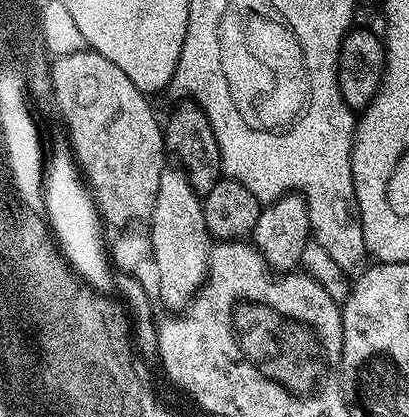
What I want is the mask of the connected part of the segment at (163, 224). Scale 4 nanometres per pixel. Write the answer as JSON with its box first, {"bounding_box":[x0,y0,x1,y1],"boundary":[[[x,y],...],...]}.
{"bounding_box":[148,167,212,310],"boundary":[[[167,167],[160,175],[160,187],[156,190],[156,199],[148,218],[149,225],[148,236],[150,238],[152,265],[154,261],[154,273],[158,276],[158,297],[170,308],[167,310],[185,310],[186,302],[190,301],[194,294],[206,284],[206,271],[212,244],[210,232],[204,223],[202,197],[190,186],[185,169],[181,167]]]}

